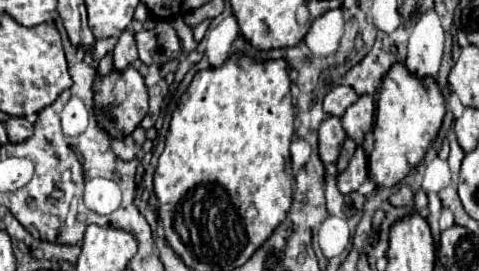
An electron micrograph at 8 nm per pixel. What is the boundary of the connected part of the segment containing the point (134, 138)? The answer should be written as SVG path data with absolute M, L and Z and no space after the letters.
M135 129L131 135L123 139L111 139L111 147L119 159L131 161L137 157L137 151L141 149L143 141L145 141L145 129Z

